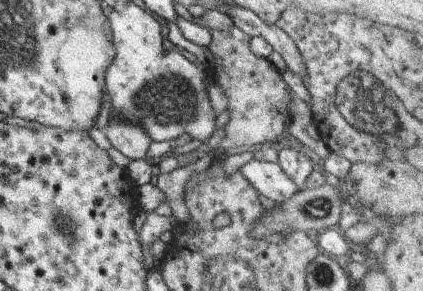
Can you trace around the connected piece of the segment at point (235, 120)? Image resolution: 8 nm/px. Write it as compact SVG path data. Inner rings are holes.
M231 26L226 30L207 29L211 35L207 48L212 53L212 59L206 63L207 74L218 84L227 97L228 121L223 125L224 137L217 145L220 154L214 161L220 161L224 154L221 150L242 147L242 145L264 145L282 141L289 123L288 101L291 91L281 80L280 71L261 56L250 51L248 44L251 38L239 27ZM286 91L286 94L283 92Z

